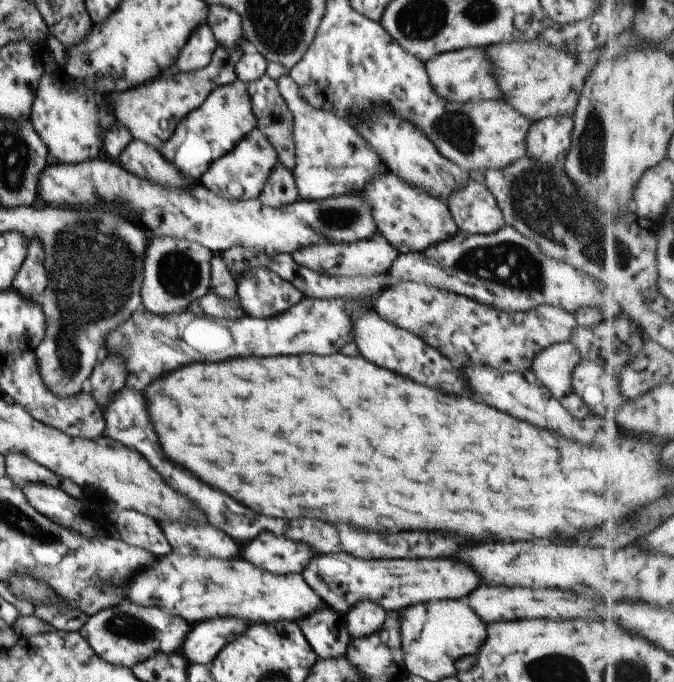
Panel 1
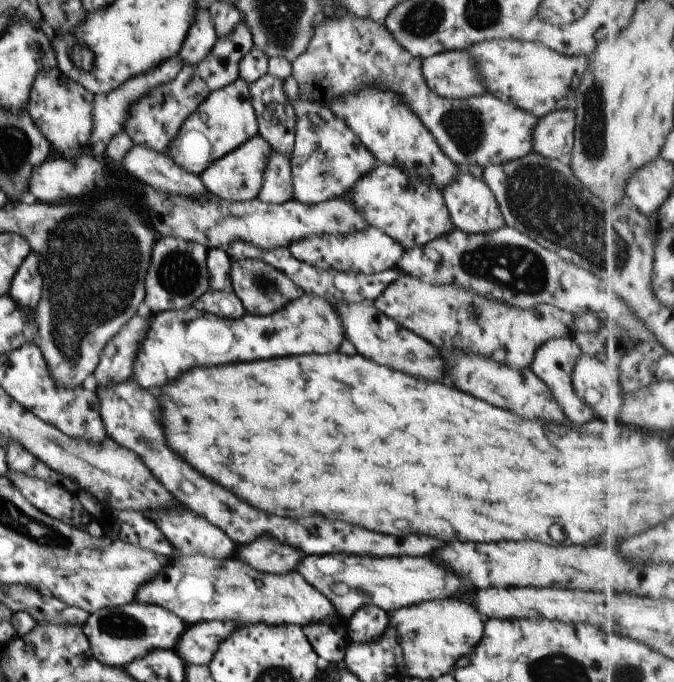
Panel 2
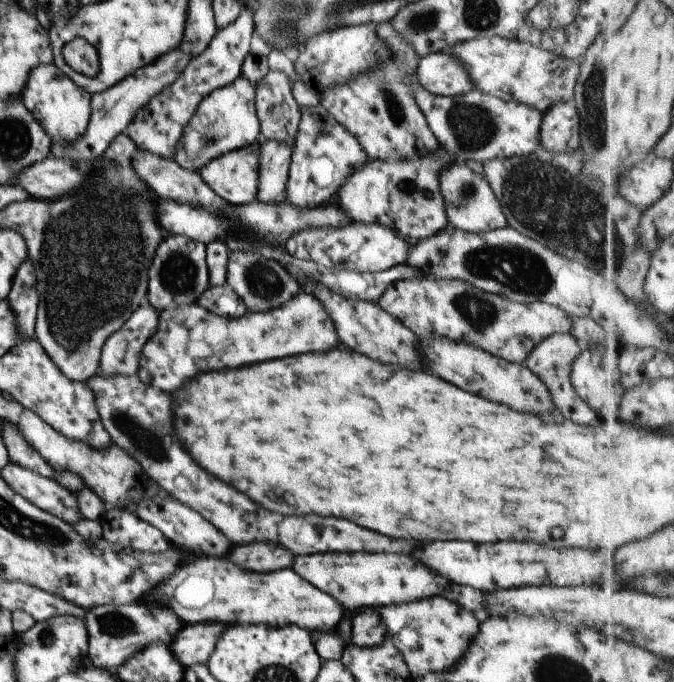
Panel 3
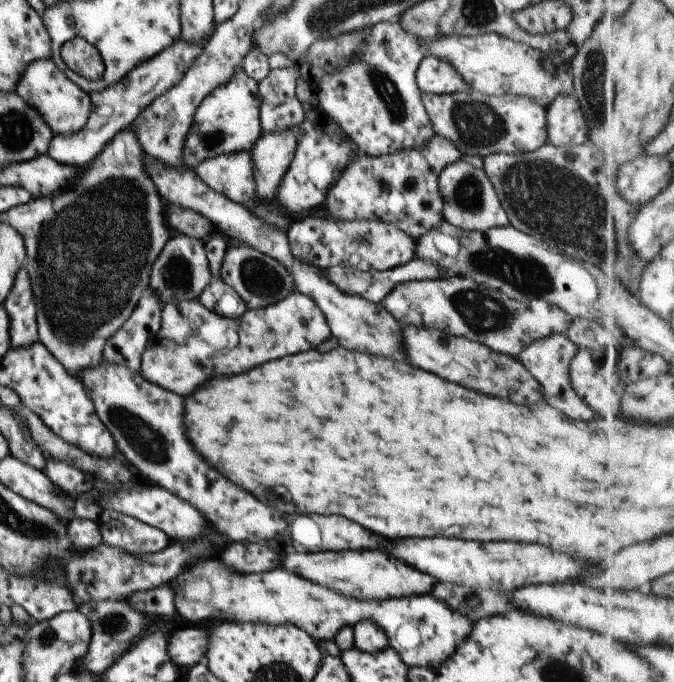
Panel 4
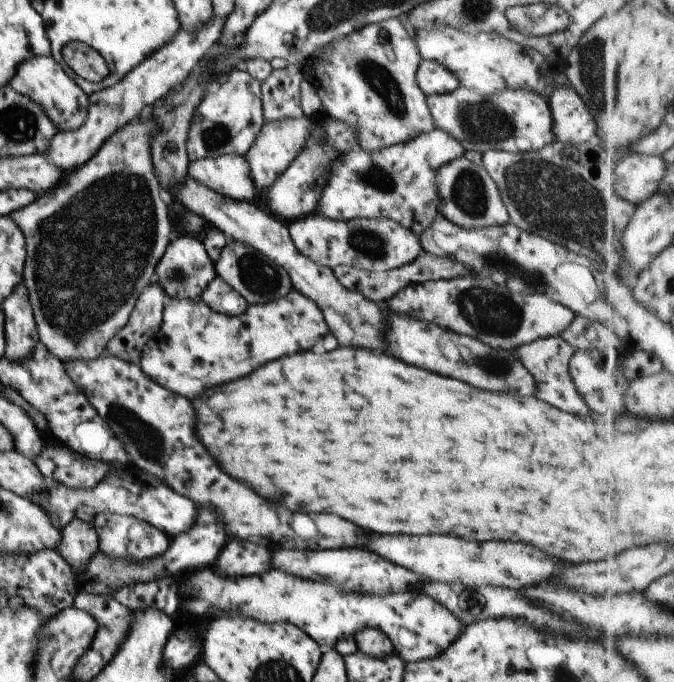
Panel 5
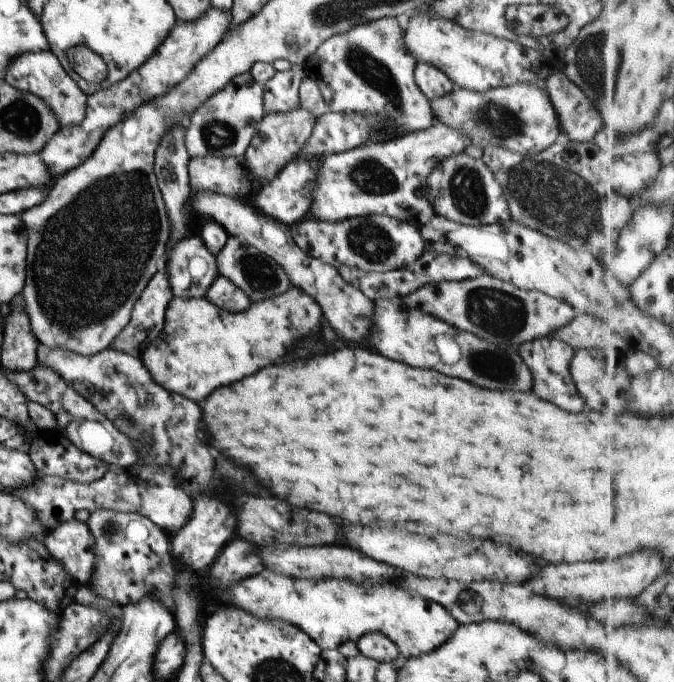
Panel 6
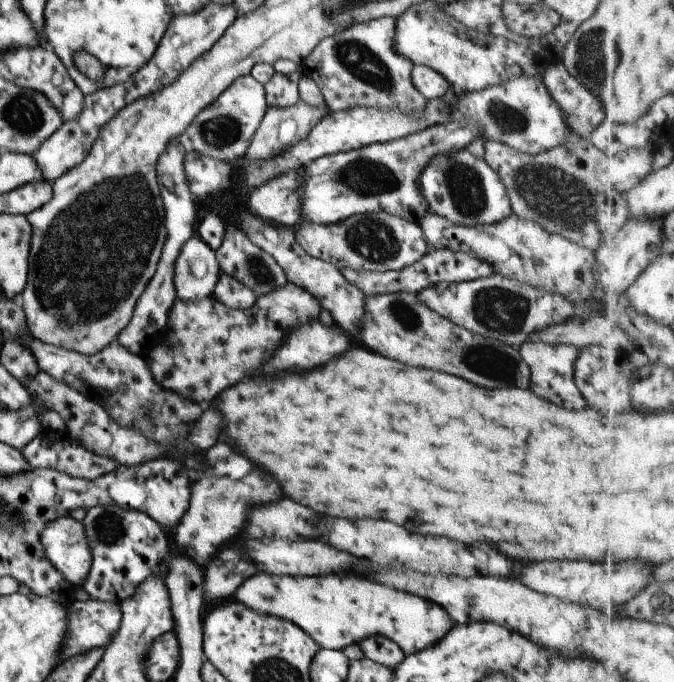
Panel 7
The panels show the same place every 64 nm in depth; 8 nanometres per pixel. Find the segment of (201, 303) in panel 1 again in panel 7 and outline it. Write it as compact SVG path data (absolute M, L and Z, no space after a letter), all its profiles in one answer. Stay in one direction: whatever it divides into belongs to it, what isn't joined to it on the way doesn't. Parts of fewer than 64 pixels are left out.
M221 274L212 298L225 304L229 309L249 309L256 302L257 294L234 277Z

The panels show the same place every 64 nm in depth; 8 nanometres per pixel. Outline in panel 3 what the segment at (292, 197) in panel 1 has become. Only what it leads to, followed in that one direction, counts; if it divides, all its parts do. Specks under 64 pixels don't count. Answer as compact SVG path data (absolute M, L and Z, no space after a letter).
M261 140L260 146L257 200L265 203L283 203L287 200L292 147L286 143L266 140Z

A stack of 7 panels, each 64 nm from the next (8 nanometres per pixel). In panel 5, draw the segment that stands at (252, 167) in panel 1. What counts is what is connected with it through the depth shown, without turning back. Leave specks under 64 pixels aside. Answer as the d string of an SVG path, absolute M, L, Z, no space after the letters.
M245 156L200 159L189 164L188 172L194 180L234 200L257 202L259 198Z

